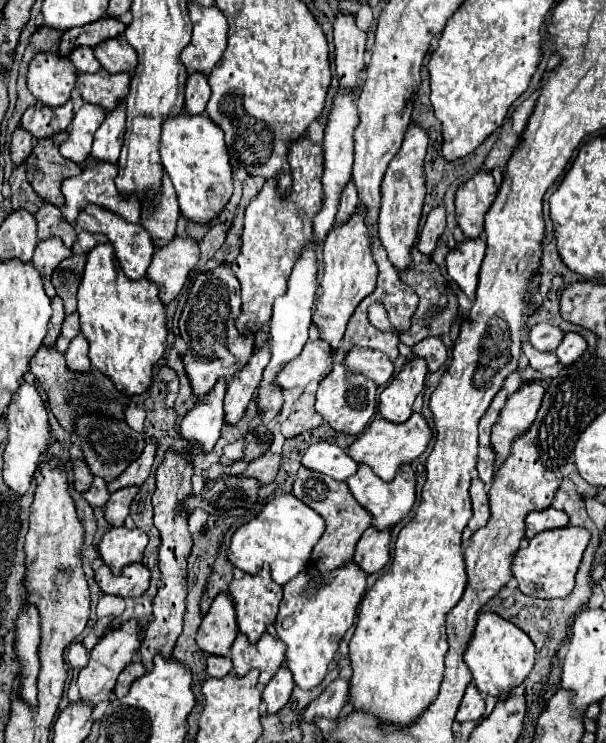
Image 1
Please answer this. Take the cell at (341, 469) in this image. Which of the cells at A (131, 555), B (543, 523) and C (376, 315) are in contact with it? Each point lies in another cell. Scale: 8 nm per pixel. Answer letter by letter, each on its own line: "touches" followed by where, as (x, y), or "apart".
A: apart
B: apart
C: apart

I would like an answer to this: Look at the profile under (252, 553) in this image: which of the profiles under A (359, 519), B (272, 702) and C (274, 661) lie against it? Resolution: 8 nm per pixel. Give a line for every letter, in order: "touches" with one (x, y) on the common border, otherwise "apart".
A: touches (316, 513)
B: touches (296, 575)
C: apart

